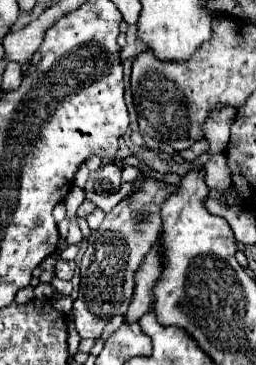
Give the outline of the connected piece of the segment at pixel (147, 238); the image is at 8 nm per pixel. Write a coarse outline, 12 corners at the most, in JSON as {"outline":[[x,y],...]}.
{"outline":[[121,199],[89,237],[73,305],[81,339],[125,315],[161,231]]}

